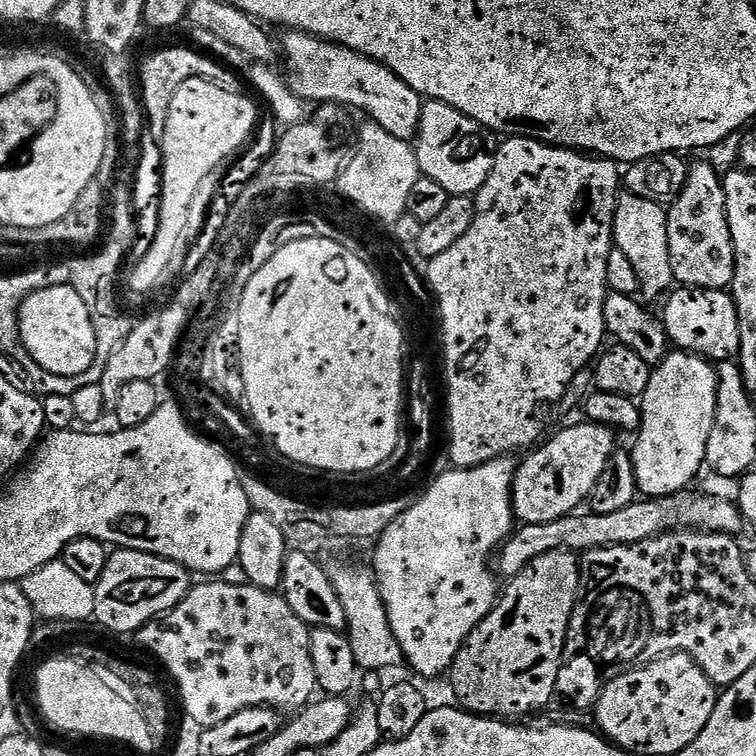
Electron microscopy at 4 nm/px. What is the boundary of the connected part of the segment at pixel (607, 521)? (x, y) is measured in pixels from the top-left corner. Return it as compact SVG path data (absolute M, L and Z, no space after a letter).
M676 496L640 498L635 504L626 506L626 510L618 510L614 514L573 514L545 524L520 524L501 544L494 560L495 571L501 577L511 578L518 575L526 566L530 566L534 558L542 558L542 554L562 551L583 554L589 552L591 548L637 544L679 528L702 532L739 533L739 528L742 528L742 517L739 507L733 501L731 504L720 496L687 496L680 498L685 500L677 499Z

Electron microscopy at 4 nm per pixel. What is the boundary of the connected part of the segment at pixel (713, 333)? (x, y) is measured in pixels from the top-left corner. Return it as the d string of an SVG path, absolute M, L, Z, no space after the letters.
M680 286L664 302L662 323L673 349L691 352L693 356L702 356L713 362L732 362L739 357L738 310L734 306L731 291Z

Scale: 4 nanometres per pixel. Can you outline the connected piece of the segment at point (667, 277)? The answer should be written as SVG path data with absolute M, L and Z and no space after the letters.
M629 199L625 203L620 215L620 225L616 235L618 248L626 254L626 258L630 258L630 263L642 282L643 295L663 297L674 284L672 275L678 271L678 266L674 266L674 250L670 246L668 218L669 213L665 209L634 199Z

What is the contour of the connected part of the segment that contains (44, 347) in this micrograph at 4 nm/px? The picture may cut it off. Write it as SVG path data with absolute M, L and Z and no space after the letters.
M71 284L54 286L23 297L20 306L20 337L26 350L45 373L52 376L80 376L92 368L98 341L86 310L86 302Z

